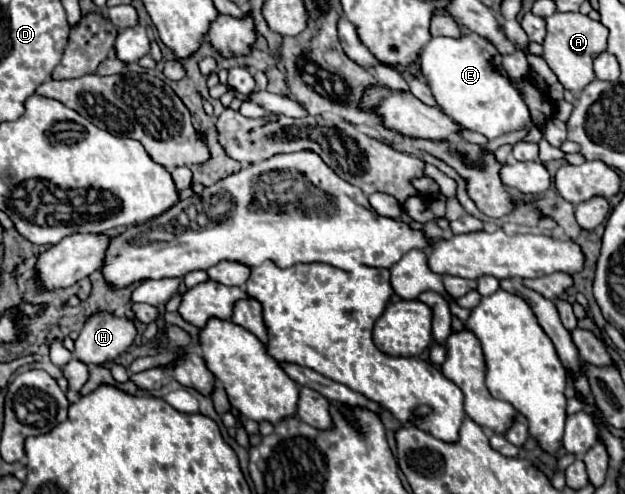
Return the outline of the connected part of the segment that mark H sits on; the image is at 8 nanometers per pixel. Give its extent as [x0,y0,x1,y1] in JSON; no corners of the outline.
[75,311,137,363]

